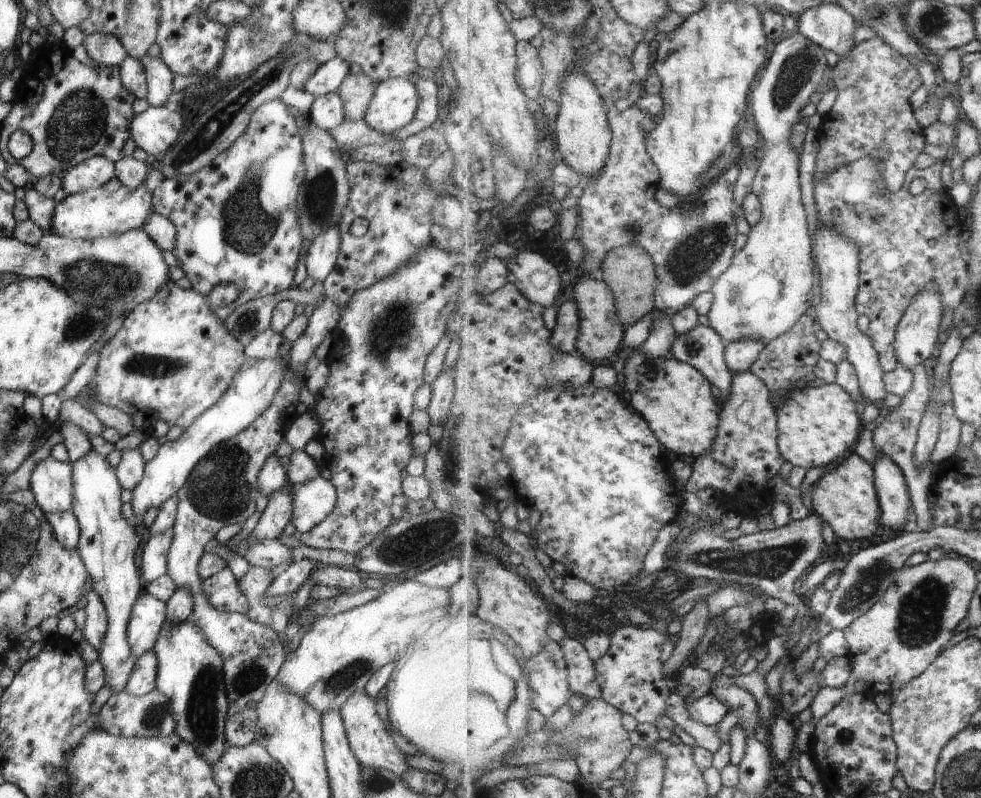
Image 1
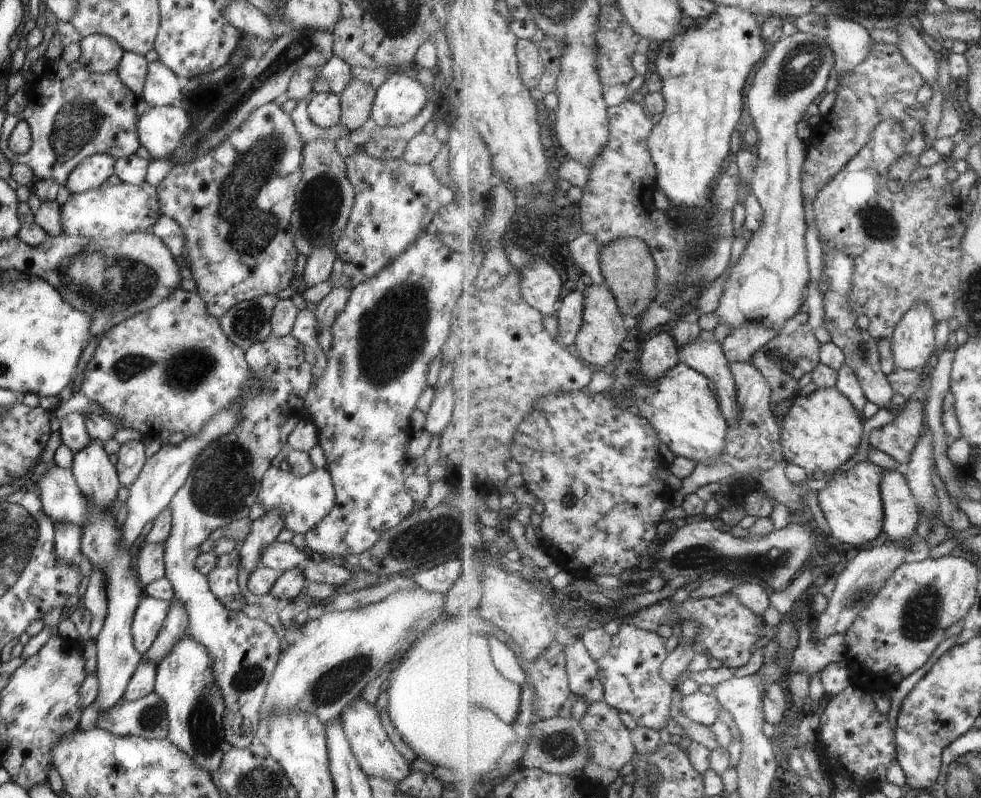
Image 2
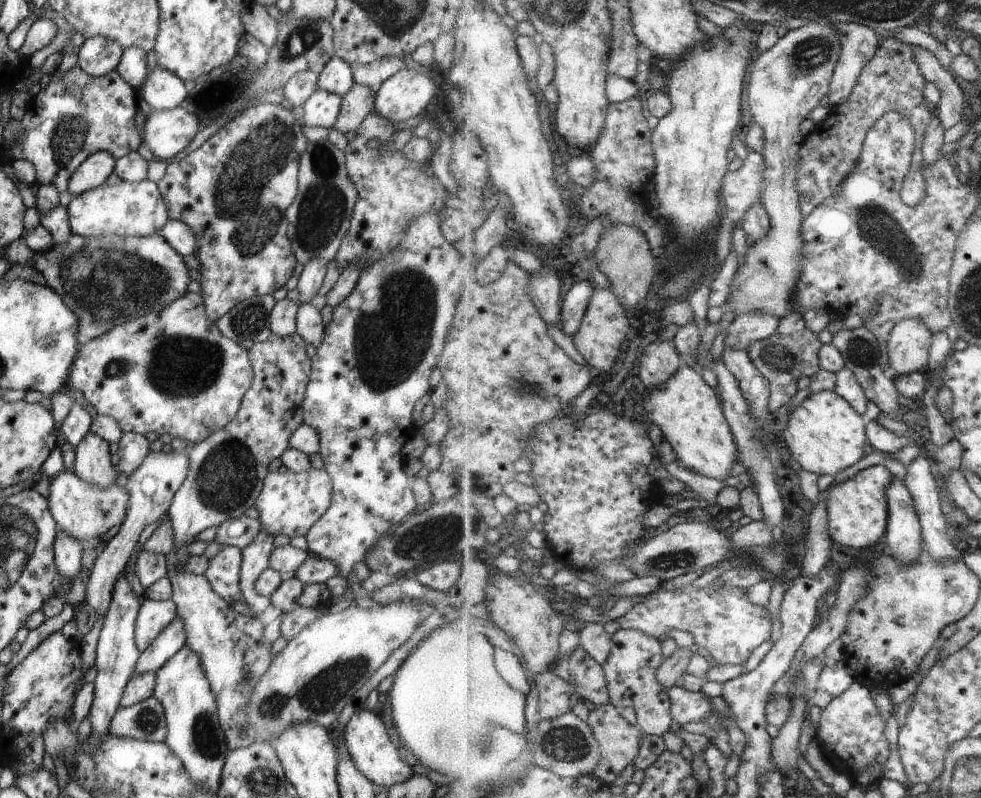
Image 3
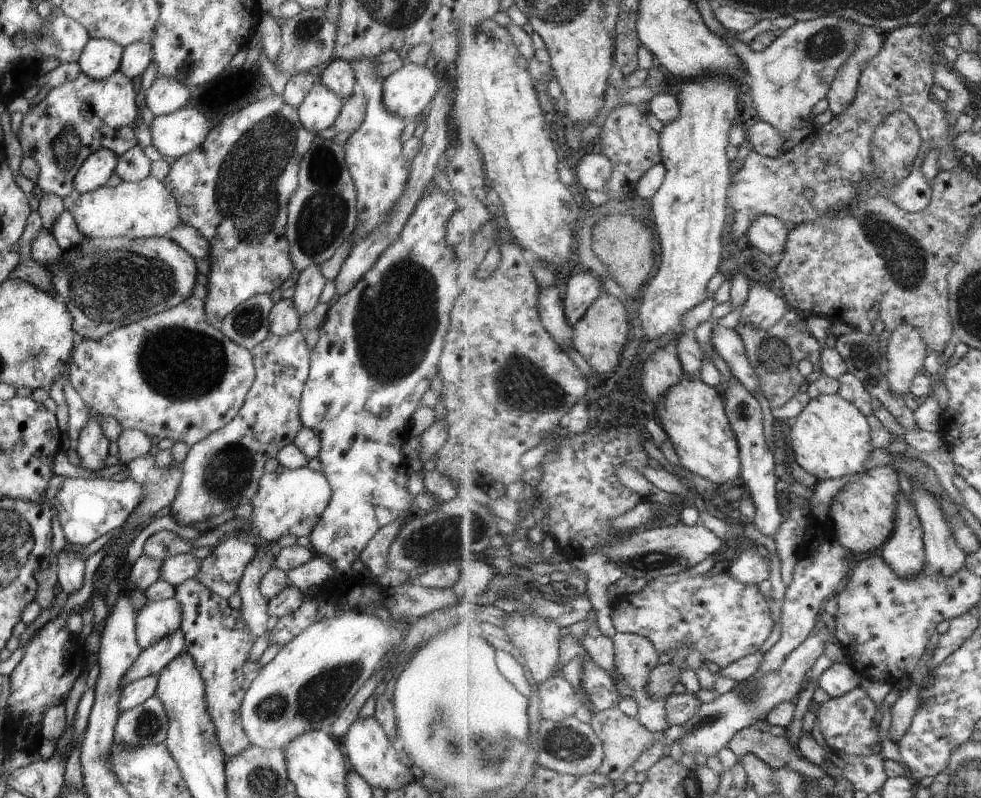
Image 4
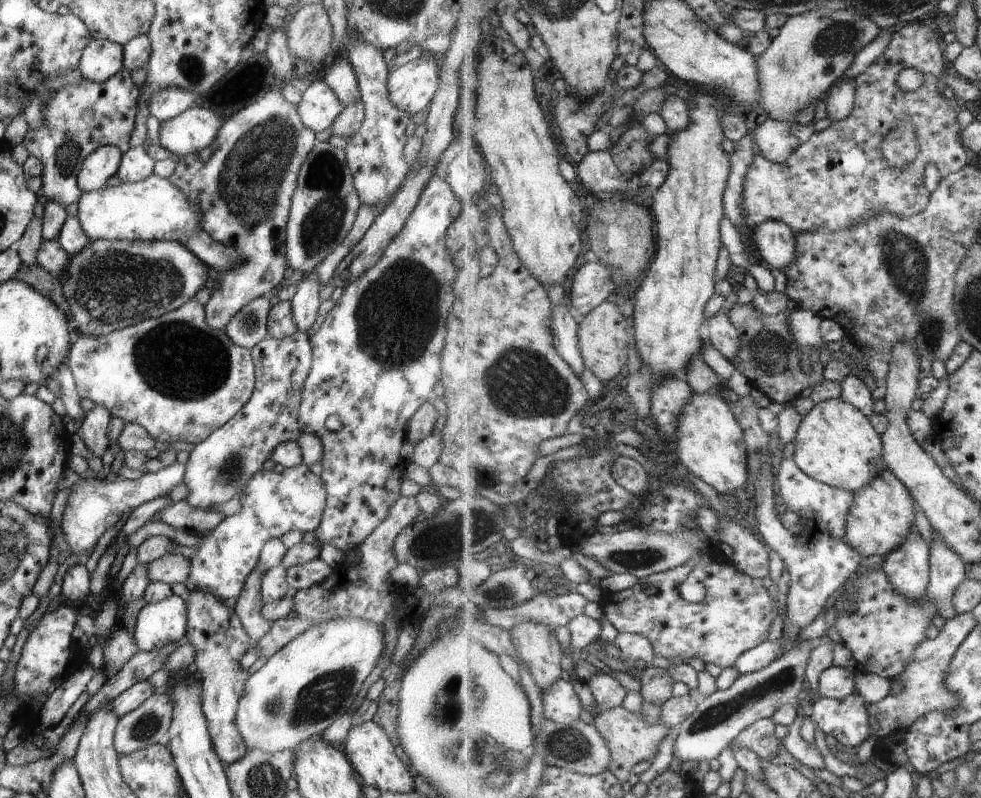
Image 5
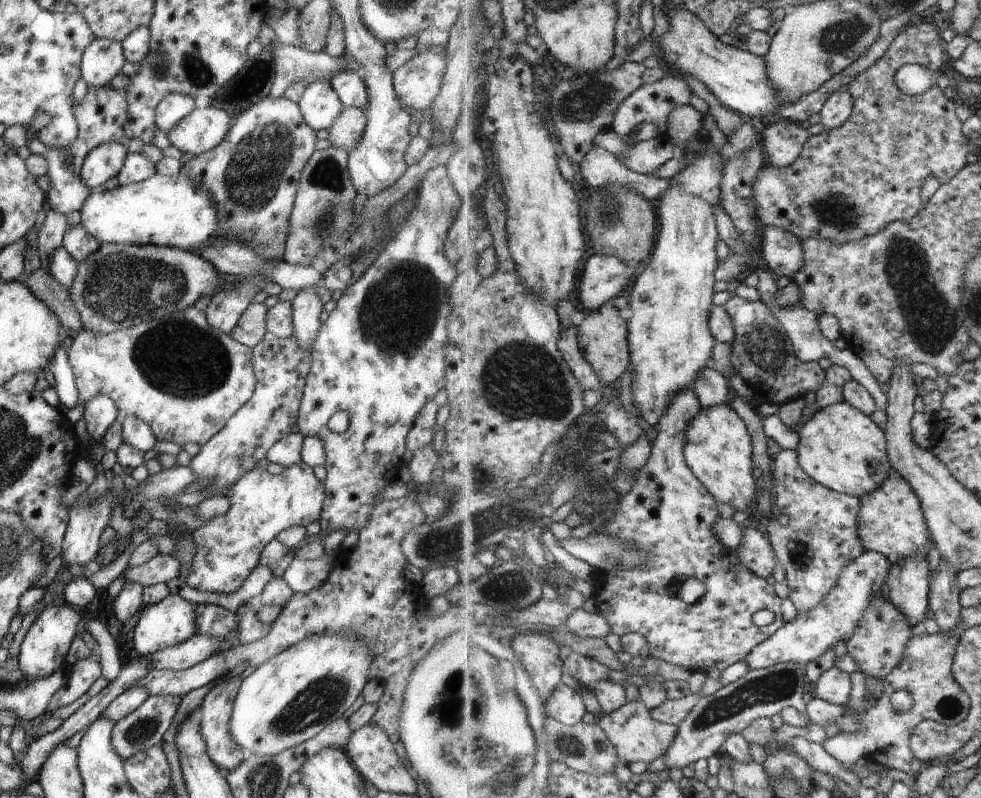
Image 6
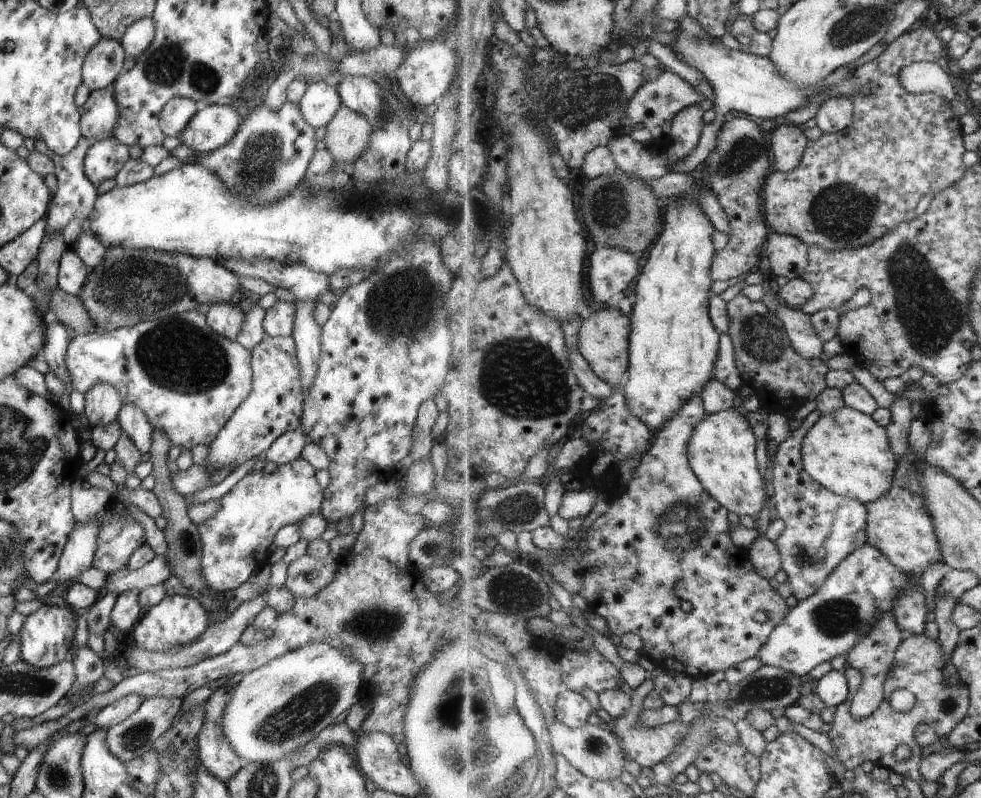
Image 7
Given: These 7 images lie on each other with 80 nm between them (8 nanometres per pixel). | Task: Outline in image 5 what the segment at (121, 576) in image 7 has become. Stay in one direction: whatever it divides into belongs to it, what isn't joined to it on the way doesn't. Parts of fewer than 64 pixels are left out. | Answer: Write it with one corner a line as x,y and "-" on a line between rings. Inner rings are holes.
165,553
146,565
150,582
183,583
190,573
190,559
178,554

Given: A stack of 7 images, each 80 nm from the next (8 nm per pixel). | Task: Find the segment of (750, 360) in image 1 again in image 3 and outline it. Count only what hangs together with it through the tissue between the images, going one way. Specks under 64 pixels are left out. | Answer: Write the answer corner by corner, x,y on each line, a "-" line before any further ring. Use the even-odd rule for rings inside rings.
749,311
736,318
730,324
725,344
729,349
747,351
757,341
764,341
775,334
780,320
763,311

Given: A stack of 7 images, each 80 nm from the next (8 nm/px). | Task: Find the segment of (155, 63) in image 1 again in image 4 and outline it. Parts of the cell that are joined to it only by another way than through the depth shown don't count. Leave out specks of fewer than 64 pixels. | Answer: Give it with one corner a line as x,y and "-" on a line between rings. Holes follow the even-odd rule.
156,75
144,91
144,104
153,116
166,115
181,108
190,99
188,88
176,78

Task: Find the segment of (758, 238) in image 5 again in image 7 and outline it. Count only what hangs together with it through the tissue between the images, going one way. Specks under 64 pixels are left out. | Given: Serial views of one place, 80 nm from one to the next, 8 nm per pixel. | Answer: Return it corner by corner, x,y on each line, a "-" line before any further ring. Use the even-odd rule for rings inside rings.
773,231
769,234
764,254
775,276
788,279
803,278
809,266
808,244
796,236

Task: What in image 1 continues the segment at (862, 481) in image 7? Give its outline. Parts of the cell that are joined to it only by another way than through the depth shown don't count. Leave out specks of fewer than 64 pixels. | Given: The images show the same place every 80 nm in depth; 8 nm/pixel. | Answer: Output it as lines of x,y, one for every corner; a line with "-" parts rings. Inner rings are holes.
824,384
817,388
798,386
783,406
776,410
779,426
780,454
791,465
832,469
849,456
859,441
863,429
859,404
839,384

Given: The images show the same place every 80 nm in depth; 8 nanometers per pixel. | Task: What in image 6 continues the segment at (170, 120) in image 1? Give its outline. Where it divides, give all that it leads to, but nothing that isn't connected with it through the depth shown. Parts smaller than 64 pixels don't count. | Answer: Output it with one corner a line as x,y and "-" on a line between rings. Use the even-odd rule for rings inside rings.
207,106
193,109
167,132
167,140
183,155
198,155
213,148
223,137
232,118
223,110

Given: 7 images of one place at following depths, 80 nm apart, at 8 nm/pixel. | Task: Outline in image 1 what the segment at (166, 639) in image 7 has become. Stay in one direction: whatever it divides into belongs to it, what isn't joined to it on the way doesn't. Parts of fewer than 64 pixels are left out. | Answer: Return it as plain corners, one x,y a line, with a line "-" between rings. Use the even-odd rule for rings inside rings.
144,592
135,600
125,630
133,656
139,657
154,646
164,622
164,606
165,602

